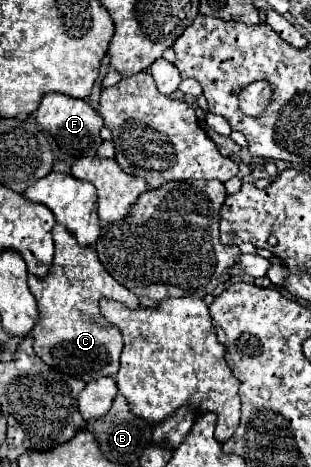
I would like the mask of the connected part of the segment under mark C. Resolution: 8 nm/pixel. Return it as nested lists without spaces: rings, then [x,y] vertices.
[[[55,224],[53,240],[55,258],[49,274],[45,278],[29,276],[29,288],[39,304],[39,322],[31,332],[35,352],[45,364],[83,382],[91,382],[101,376],[115,376],[119,370],[123,338],[119,328],[101,316],[99,300],[111,298],[133,310],[139,308],[139,300],[133,292],[113,280],[101,266],[93,248],[81,248],[67,228]]]

